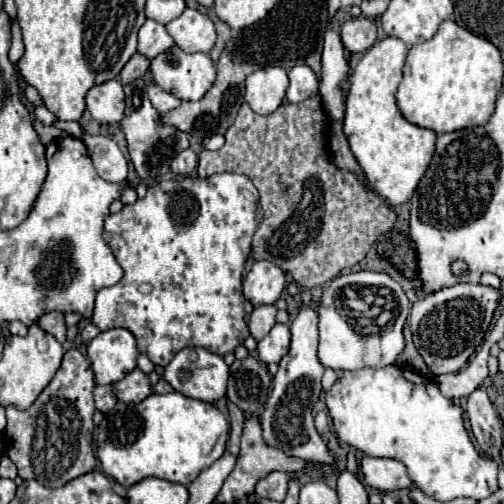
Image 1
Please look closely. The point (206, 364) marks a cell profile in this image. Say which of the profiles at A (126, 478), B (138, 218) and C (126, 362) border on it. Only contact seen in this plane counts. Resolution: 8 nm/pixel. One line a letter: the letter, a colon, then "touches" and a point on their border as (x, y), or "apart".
A: touches (192, 397)
B: touches (197, 347)
C: apart

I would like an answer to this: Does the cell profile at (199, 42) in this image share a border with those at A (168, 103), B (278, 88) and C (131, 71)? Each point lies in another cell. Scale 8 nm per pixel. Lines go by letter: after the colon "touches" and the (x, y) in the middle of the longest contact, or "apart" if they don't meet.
A: apart
B: apart
C: apart

